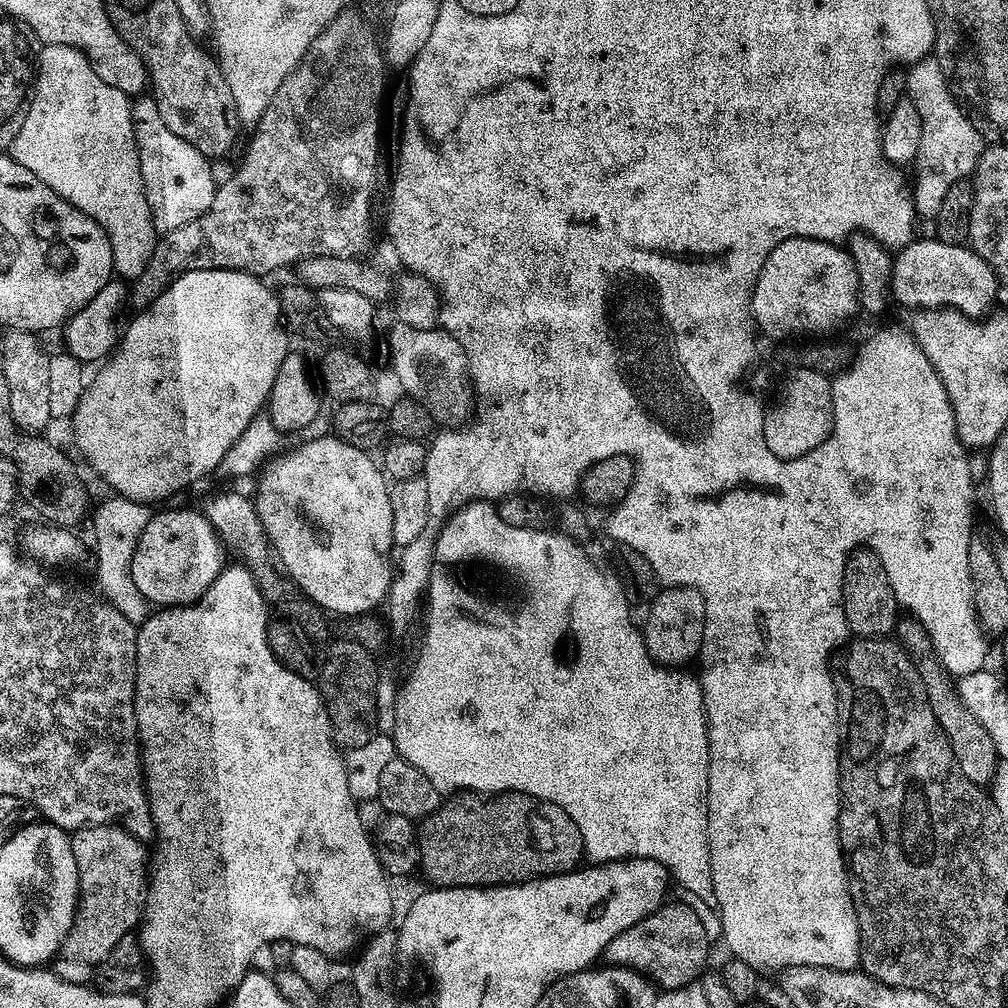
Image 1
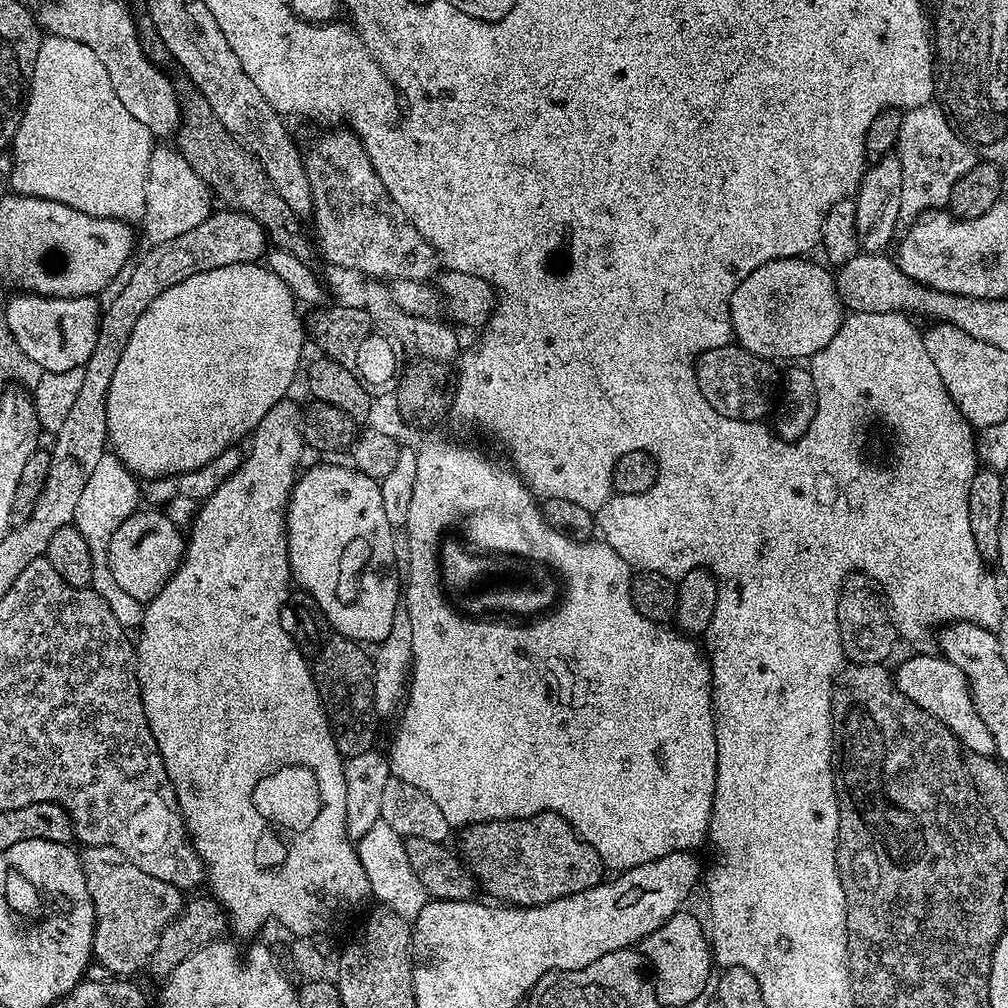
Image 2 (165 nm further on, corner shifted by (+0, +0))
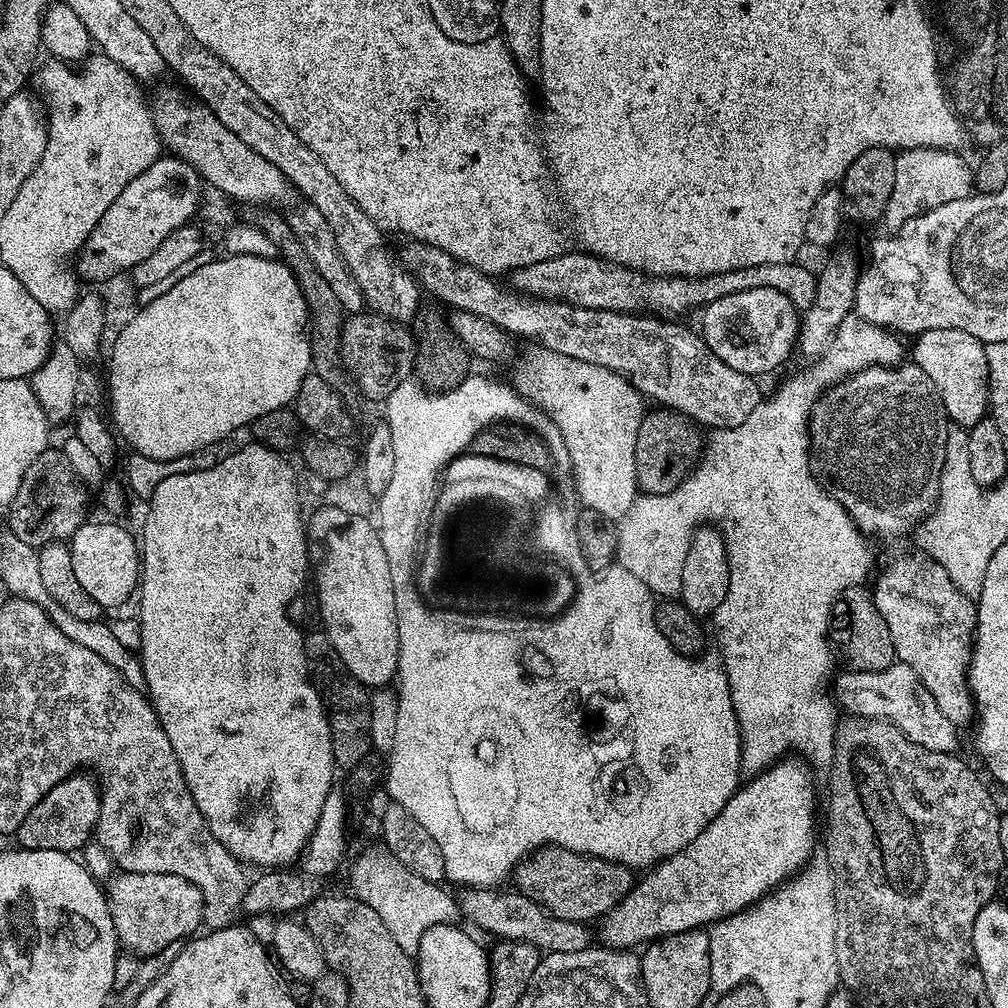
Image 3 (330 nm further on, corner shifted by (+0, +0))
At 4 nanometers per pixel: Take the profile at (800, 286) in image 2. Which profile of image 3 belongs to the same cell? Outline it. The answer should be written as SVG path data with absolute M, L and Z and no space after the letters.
M759 288L758 290L741 290L739 294L726 294L726 298L718 298L718 302L710 302L703 309L704 328L702 335L706 346L726 362L726 366L733 367L742 374L763 377L763 372L772 372L779 364L784 364L788 360L788 355L794 352L798 344L800 334L801 313L796 304L782 294L782 290L772 290L770 288Z

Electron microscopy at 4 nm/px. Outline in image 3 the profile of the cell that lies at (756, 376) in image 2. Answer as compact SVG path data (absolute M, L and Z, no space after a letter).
M419 242L409 245L402 252L403 263L416 277L421 289L427 295L429 292L437 296L432 298L441 305L457 312L478 314L478 318L494 322L494 326L509 336L525 336L532 340L528 342L566 354L566 358L606 366L625 376L641 396L682 413L697 425L705 424L708 430L747 425L750 414L761 404L757 377L726 366L726 362L722 362L722 358L706 346L703 335L699 331L691 332L686 325L680 324L684 322L651 314L583 308L564 304L561 300L540 300L537 296L526 296L511 286L503 288L497 277L455 260L446 254L446 250Z

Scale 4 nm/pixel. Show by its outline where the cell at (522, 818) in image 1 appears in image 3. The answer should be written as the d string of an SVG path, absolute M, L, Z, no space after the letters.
M549 846L547 848L538 848L525 856L516 866L514 880L515 887L526 898L538 902L546 910L558 914L558 918L567 920L579 920L581 922L592 922L597 917L607 916L610 909L618 906L620 897L630 894L634 883L633 869L627 864L618 864L611 858L603 856L585 856L583 852L575 848L559 848Z

